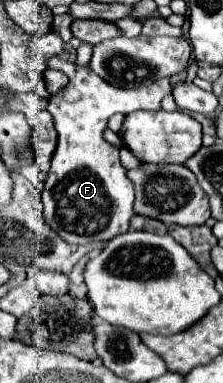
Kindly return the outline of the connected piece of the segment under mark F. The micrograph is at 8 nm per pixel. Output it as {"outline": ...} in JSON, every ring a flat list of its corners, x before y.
{"outline":[[50,57,48,59,48,69,58,69,68,75,70,83,66,89,50,97,48,111,54,117,56,131,58,131,58,149,52,157,52,167,48,171,48,179,42,191,42,203,44,203,44,217,46,223,68,243,94,243,94,241,110,241,112,237,126,233,130,217,134,215,134,185,126,177,126,169,120,165,118,149,110,143,104,141,104,129,108,119,114,113,134,113,138,109,146,111,156,111,160,109,160,101,164,95,170,93,170,79,160,79,156,83,148,83,138,89,122,89,122,87,112,87,110,83,104,83,88,65,80,67,76,63,70,63,68,59,62,57]]}

